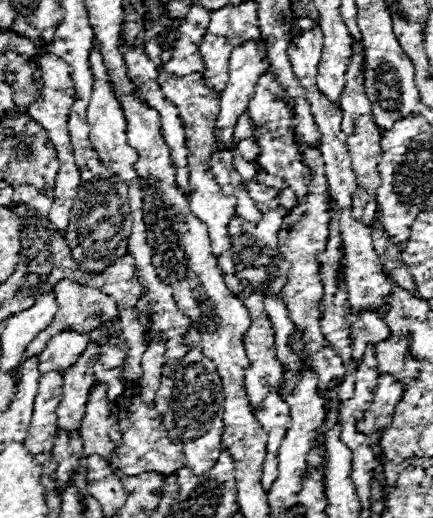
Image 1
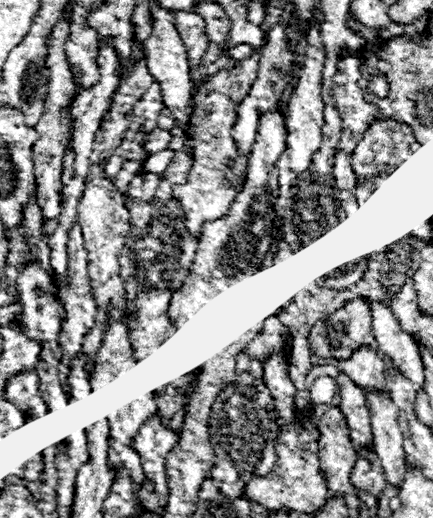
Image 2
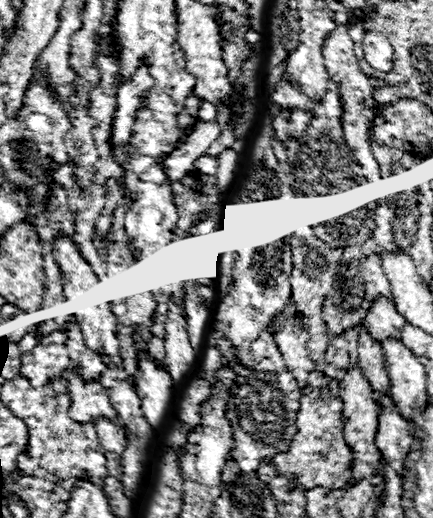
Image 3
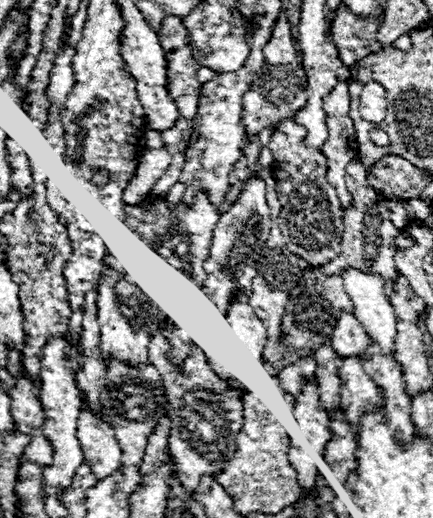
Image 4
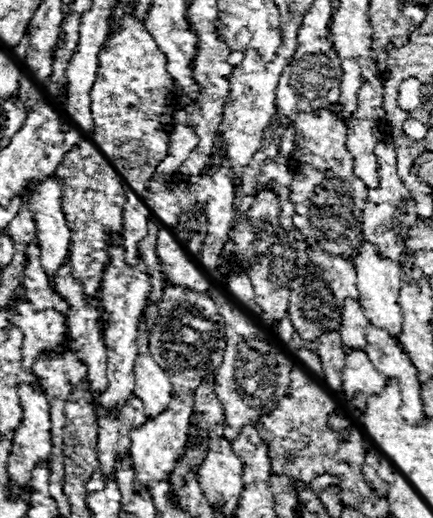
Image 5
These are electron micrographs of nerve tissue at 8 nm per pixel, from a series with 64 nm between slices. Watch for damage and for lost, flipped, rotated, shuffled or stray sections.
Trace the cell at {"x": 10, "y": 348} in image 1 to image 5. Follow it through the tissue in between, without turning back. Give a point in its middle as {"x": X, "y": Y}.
{"x": 379, "y": 284}

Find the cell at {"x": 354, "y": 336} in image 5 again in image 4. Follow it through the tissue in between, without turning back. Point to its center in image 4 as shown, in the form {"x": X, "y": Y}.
{"x": 349, "y": 340}

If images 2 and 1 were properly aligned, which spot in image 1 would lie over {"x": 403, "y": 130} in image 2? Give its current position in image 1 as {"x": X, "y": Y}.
{"x": 5, "y": 134}

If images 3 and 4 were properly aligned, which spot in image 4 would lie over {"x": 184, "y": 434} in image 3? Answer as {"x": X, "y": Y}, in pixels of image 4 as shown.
{"x": 132, "y": 466}

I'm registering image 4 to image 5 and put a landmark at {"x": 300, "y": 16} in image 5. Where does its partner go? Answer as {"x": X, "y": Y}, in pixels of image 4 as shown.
{"x": 263, "y": 26}

